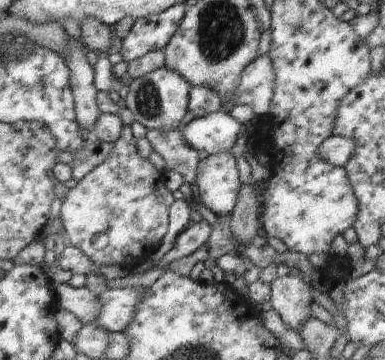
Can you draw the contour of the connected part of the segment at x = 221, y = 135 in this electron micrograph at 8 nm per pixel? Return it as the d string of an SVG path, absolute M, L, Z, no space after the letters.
M218 110L192 119L180 130L192 148L212 156L226 152L236 144L242 125L231 113Z

